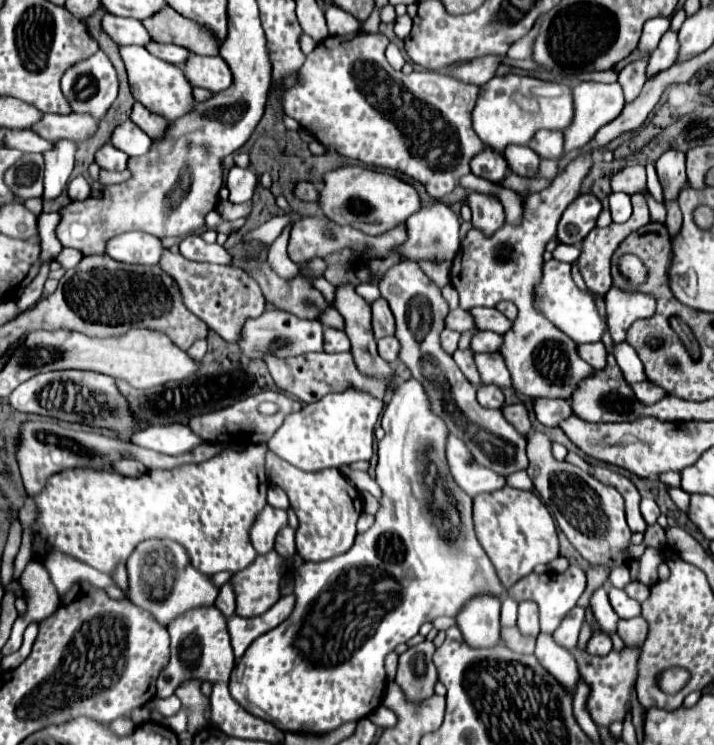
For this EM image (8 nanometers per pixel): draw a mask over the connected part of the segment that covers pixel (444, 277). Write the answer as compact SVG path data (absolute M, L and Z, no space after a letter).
M423 261L423 263L419 263L419 267L423 271L427 271L427 275L431 279L435 279L435 283L439 287L445 287L449 283L449 267L451 267L451 263L427 263L427 261Z

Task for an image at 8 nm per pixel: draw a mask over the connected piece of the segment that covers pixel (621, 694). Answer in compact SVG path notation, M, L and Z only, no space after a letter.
M623 647L621 651L611 651L605 657L595 657L585 651L575 649L575 659L579 665L581 679L591 687L591 695L587 699L587 711L597 727L609 727L615 721L625 721L629 709L631 709L631 695L637 683L637 661L641 655L639 647Z

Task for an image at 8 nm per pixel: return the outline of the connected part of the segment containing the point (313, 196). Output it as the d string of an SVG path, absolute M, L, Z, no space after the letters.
M297 183L293 187L293 195L301 201L317 201L319 199L319 191L315 183Z

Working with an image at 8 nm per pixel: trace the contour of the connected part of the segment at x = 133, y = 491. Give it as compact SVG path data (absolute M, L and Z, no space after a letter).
M249 445L245 451L227 449L199 465L181 465L175 469L149 469L141 477L123 477L115 471L91 471L85 467L55 473L47 479L45 489L35 497L35 503L39 507L39 519L33 525L31 535L33 559L37 559L39 533L45 541L47 551L59 549L111 575L117 563L127 561L137 543L141 543L147 537L167 537L179 541L187 549L191 563L199 571L207 575L219 571L237 573L243 567L251 565L257 557L257 551L249 541L249 529L259 511L267 505L265 495L269 489L269 481L265 475L265 453L267 445Z

